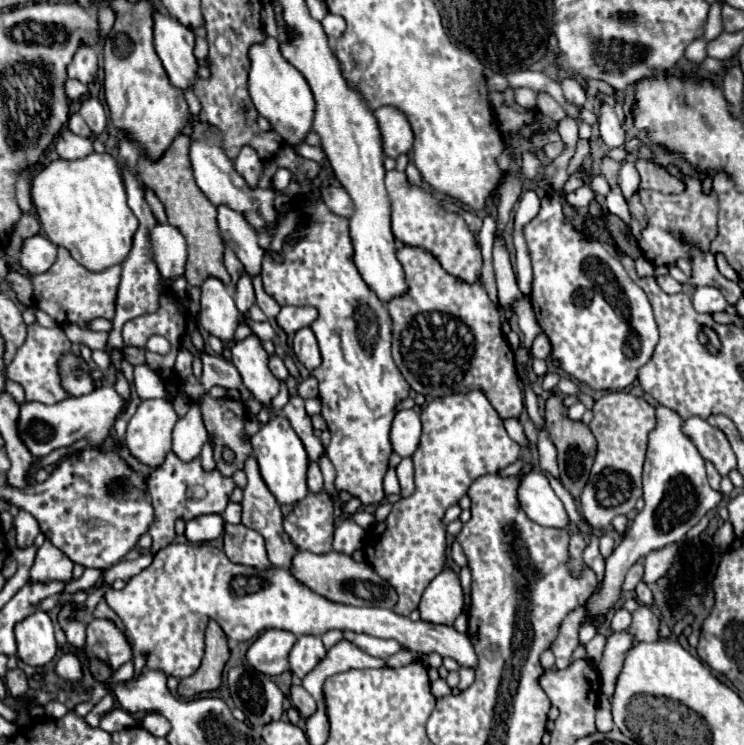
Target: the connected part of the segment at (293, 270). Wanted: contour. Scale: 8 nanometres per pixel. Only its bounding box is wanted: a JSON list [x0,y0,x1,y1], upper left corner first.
[262,196,410,504]

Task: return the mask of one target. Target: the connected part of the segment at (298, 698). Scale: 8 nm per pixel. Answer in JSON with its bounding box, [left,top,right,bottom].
[290,686,316,718]

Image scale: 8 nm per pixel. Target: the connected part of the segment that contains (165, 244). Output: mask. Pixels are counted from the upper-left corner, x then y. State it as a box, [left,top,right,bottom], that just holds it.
[150,224,186,278]

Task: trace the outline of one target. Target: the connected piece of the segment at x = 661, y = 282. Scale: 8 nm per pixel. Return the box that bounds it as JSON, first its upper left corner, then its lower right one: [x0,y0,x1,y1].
[656,276,682,294]

